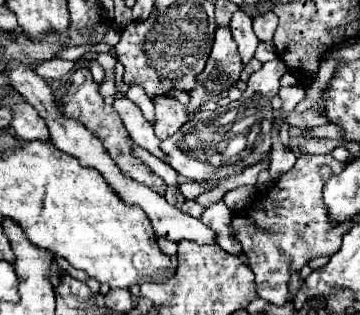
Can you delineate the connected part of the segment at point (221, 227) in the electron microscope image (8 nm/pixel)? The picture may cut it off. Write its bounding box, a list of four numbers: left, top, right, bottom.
[201,202,243,256]

